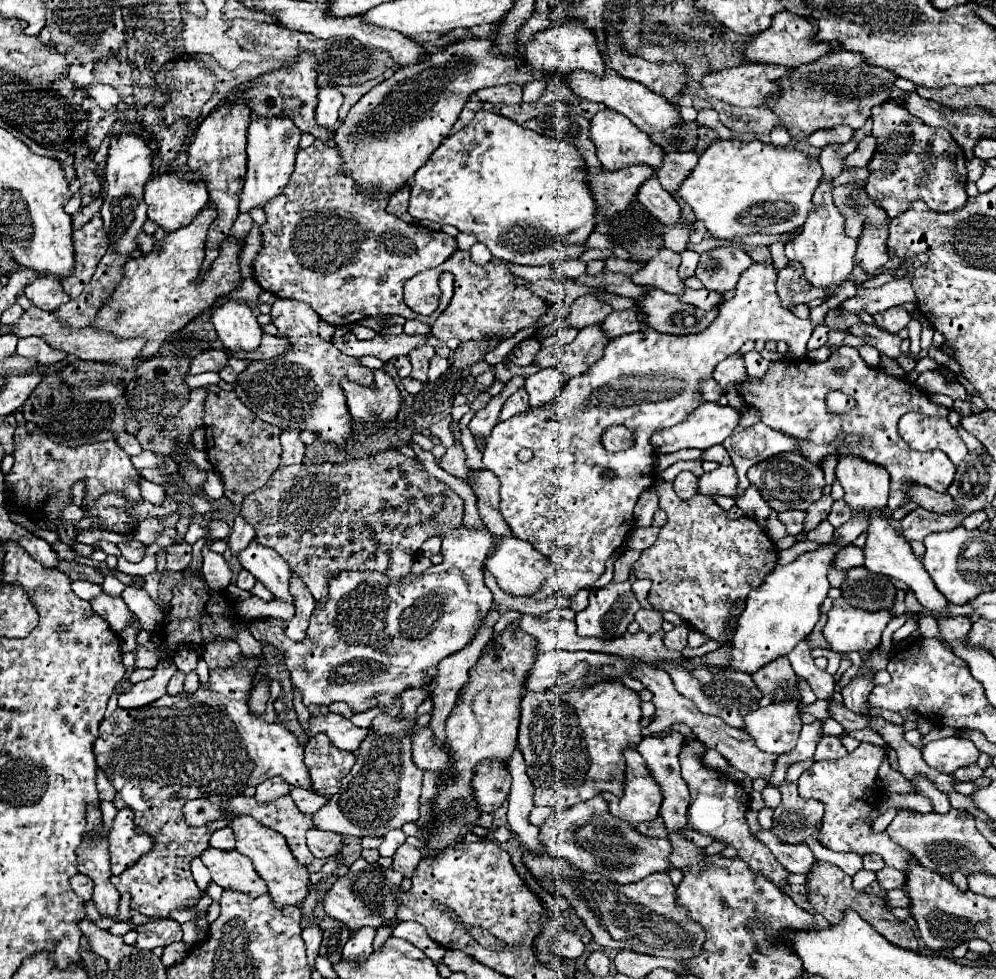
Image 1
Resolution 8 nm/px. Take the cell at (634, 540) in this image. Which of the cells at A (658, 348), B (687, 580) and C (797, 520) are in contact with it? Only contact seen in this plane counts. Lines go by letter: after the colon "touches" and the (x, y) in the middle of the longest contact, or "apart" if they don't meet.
A: touches (626, 537)
B: touches (654, 541)
C: apart

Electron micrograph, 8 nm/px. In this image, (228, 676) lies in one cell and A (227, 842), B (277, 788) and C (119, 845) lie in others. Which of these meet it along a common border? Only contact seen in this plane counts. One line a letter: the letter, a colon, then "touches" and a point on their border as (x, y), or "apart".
A: touches (214, 831)
B: touches (273, 776)
C: touches (139, 831)

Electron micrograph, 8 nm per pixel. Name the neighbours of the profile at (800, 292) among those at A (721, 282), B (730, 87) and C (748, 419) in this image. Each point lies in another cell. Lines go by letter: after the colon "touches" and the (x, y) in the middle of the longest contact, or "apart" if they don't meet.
A: apart
B: apart
C: apart

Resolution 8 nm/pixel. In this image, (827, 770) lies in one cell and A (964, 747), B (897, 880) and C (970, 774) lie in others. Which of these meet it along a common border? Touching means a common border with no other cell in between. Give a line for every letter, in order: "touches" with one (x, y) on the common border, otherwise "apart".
A: apart
B: touches (894, 868)
C: apart

